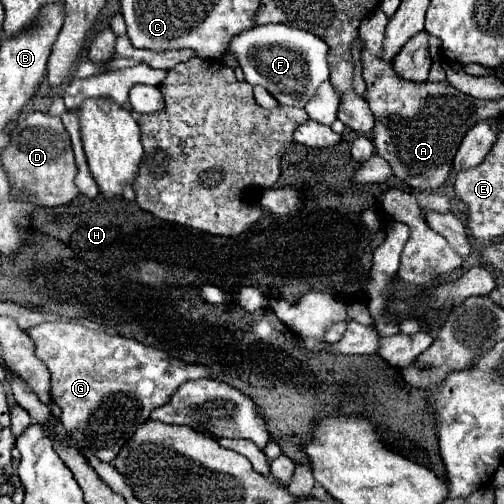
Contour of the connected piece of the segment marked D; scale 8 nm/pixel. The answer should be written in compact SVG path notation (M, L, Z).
M30 112L16 122L16 156L14 144L8 144L2 150L2 166L10 180L12 200L20 198L38 206L62 206L72 202L80 192L74 184L76 178L76 162L70 144L70 136L60 118Z

